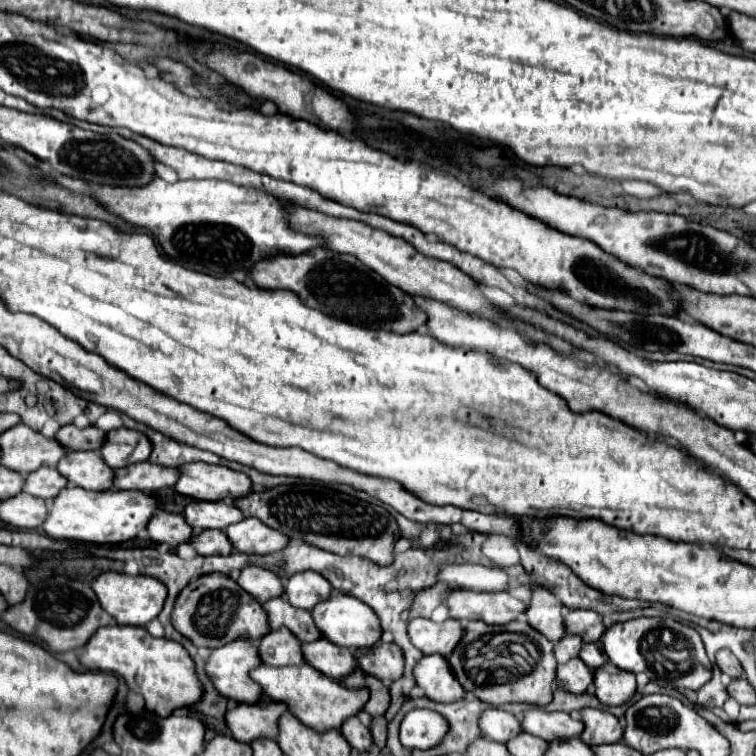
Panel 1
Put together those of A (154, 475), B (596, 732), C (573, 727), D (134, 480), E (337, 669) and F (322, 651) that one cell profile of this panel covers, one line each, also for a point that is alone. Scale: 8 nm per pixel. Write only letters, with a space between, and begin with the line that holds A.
A D
B
C
E F

